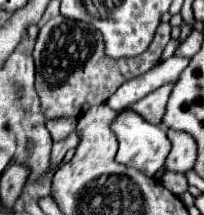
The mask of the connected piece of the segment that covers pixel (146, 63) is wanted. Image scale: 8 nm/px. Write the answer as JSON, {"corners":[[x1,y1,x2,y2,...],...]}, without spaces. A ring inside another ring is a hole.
{"corners":[[65,16,51,18,47,24,41,26,37,44,33,50,35,68,37,68,35,88,41,96,41,106,43,106,45,116,47,118,61,118,61,116,77,118,85,114,85,110,89,110,91,106,105,104,107,98,123,82,145,74,157,64,165,44,169,42,169,34,171,34,171,26,159,24,159,30,155,32,151,46,143,54,135,58,113,60,113,58,107,58,103,36,99,34,99,30,95,30,95,26,87,22,75,22]]}

